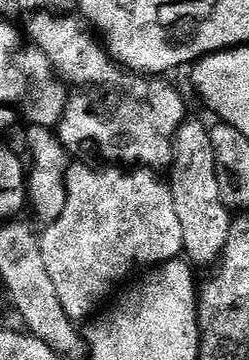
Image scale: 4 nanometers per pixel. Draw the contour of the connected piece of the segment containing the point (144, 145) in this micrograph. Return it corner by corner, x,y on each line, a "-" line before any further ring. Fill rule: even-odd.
138,75
130,80
134,81
126,85
126,98
115,107
111,117
93,113
86,109
82,101
71,100
67,104
56,126
56,136
71,158
82,163
109,163
114,167
141,167
151,171
165,170
173,162
174,133
188,117
185,99
166,82
169,80
151,79
146,75

